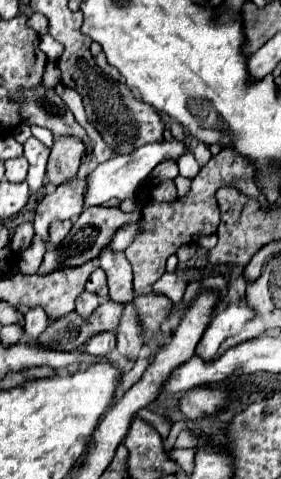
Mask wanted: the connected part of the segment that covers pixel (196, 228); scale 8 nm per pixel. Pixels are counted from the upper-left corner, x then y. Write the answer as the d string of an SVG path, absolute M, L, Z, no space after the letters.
M225 146L193 178L193 184L191 184L187 196L183 196L183 198L179 198L175 202L167 202L167 204L165 202L145 204L143 206L143 220L141 220L143 224L139 228L139 236L135 236L135 240L125 248L125 256L133 266L133 276L135 276L133 286L135 286L135 290L153 286L163 276L167 258L171 254L175 254L179 250L179 246L191 244L199 236L217 232L219 206L217 206L215 192L221 186L225 186L225 184L227 186L237 186L239 192L243 192L245 196L251 196L251 198L263 196L263 190L255 188L257 180L253 178L253 174L255 174L255 164L249 158L245 158L239 152Z

